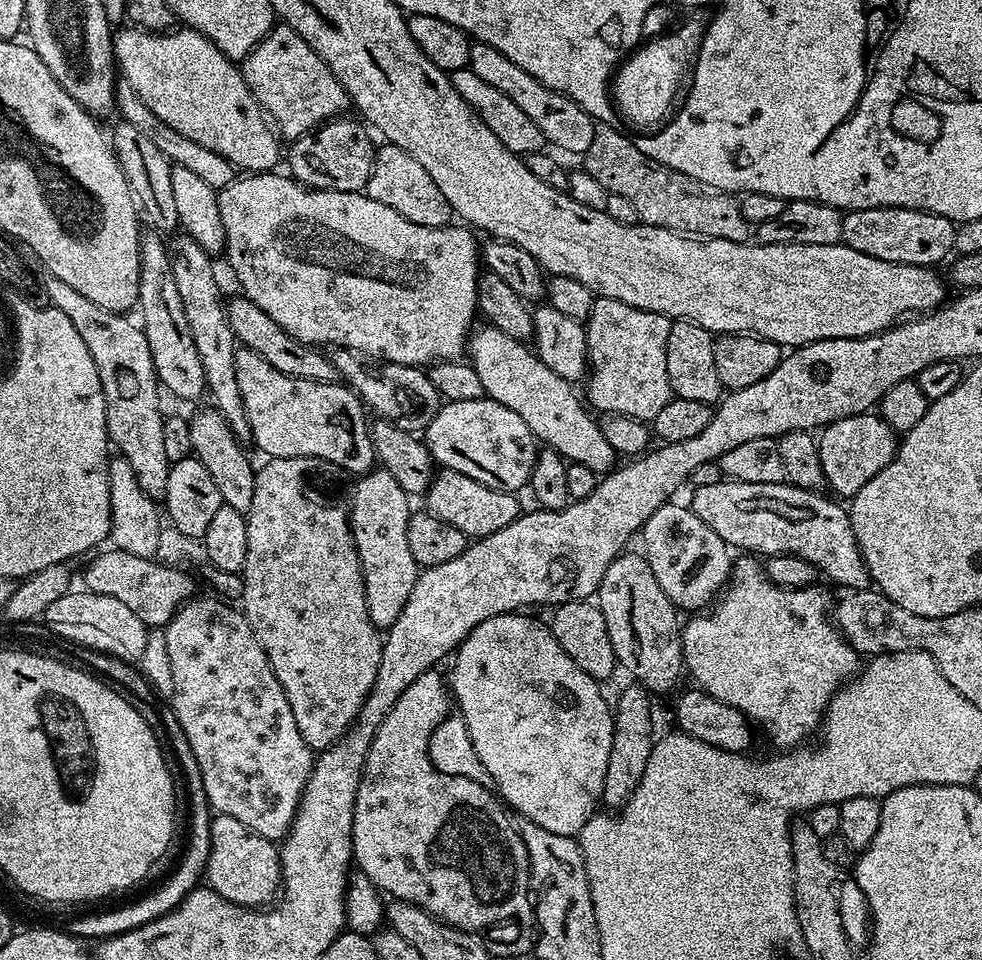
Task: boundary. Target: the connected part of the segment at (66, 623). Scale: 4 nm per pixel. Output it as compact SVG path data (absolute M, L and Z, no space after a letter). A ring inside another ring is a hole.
M71 590L50 605L42 615L43 623L51 631L53 628L64 642L85 644L88 648L135 665L146 650L148 625L134 614L134 610L130 610L130 606L126 606L126 602L118 602L118 598L110 598L101 592L79 591Z

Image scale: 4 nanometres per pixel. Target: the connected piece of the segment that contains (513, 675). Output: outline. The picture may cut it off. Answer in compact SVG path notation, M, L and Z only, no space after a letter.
M505 614L486 618L486 622L479 624L472 633L462 641L455 649L454 657L456 661L452 664L452 684L450 680L450 692L460 703L459 715L463 716L466 726L470 730L470 738L478 758L482 760L482 766L486 766L486 774L494 778L496 783L495 791L499 799L517 817L534 822L542 826L542 830L550 830L550 834L562 834L573 838L579 837L582 826L591 816L597 815L596 803L601 803L604 794L604 783L606 782L606 766L610 762L610 742L612 741L612 713L613 709L604 701L604 696L600 693L601 685L590 674L583 672L562 650L560 643L552 636L552 629L547 623L539 624L536 620L531 620L528 616L514 616L515 614Z

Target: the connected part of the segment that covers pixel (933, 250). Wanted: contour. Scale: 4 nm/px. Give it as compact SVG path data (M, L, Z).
M854 208L845 211L843 217L841 241L847 248L858 250L870 258L882 258L886 262L913 264L926 268L940 266L944 259L947 261L953 255L956 246L957 225L938 214L919 212L913 208Z

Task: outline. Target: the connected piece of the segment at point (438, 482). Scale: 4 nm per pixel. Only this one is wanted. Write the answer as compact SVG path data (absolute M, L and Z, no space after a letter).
M451 470L441 471L433 479L432 487L426 493L426 499L428 499L427 511L431 512L433 516L437 516L442 522L457 528L465 538L479 538L494 534L498 530L510 526L522 515L522 507L520 508L519 502L516 501L517 497L513 493L502 488L491 488L482 482L474 482L474 478L466 478L466 474L458 474Z

